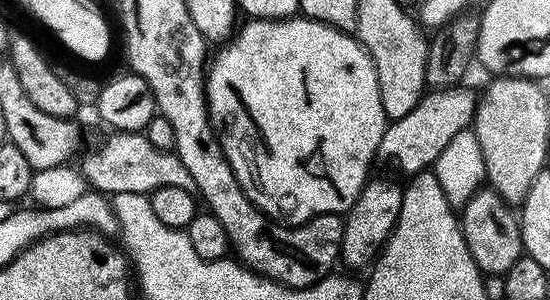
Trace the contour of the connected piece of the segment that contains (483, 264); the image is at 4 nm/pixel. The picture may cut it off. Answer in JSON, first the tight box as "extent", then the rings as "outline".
{"extent":[461,187,524,275],"outline":[[[490,187],[479,188],[469,199],[461,206],[461,224],[463,226],[463,238],[469,247],[469,255],[473,255],[473,263],[477,263],[480,273],[484,275],[502,275],[517,263],[519,257],[524,256],[523,240],[519,230],[519,219],[516,210],[507,204],[505,199],[497,190]]]}

